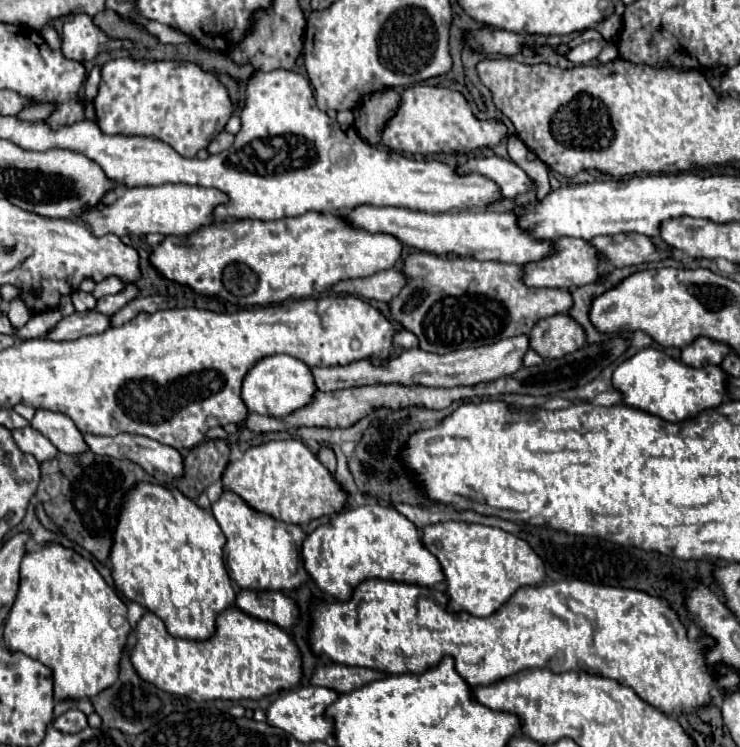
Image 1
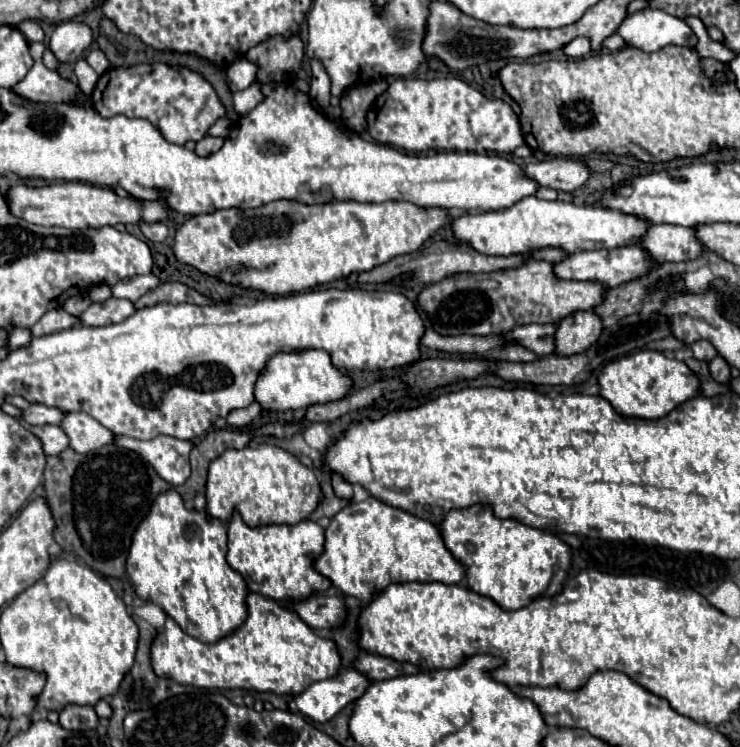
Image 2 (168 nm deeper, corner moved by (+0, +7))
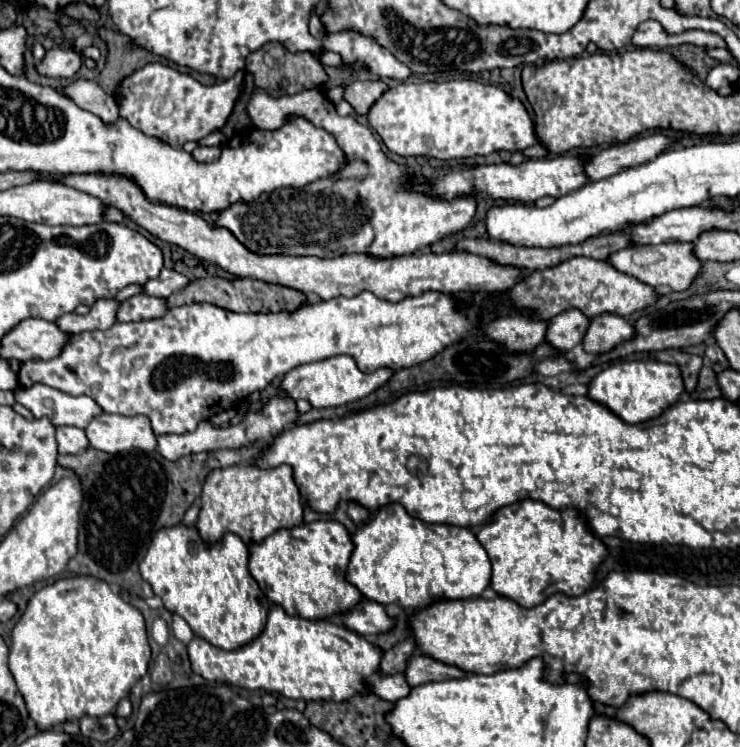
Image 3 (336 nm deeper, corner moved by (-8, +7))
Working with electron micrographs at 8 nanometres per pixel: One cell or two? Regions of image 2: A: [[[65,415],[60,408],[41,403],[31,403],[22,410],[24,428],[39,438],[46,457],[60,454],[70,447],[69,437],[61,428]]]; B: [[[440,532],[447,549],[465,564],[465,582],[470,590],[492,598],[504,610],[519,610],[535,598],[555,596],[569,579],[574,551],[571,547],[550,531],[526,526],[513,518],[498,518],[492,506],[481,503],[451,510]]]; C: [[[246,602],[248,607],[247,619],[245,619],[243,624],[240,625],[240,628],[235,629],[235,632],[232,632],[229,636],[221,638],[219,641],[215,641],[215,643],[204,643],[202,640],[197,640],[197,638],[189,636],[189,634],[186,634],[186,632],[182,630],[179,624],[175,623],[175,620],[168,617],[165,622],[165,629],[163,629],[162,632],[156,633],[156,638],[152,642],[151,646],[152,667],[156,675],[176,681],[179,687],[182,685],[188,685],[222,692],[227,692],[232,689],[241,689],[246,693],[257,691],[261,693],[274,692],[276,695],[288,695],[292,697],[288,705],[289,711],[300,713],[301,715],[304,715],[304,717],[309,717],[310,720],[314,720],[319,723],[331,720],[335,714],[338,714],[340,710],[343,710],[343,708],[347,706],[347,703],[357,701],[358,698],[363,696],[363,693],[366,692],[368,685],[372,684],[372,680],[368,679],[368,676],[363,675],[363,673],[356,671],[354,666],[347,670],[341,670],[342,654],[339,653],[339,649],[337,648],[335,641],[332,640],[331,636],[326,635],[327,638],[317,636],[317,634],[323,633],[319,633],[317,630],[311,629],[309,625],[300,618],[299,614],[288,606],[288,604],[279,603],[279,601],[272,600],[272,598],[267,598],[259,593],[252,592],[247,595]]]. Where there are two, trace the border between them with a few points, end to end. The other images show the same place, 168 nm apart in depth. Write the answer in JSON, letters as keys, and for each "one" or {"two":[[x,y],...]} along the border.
{"A":{"two":[[23,423],[31,423],[33,425],[51,423],[60,425]]},"B":"one","C":{"two":[[340,669],[334,676],[317,680],[292,697]]}}

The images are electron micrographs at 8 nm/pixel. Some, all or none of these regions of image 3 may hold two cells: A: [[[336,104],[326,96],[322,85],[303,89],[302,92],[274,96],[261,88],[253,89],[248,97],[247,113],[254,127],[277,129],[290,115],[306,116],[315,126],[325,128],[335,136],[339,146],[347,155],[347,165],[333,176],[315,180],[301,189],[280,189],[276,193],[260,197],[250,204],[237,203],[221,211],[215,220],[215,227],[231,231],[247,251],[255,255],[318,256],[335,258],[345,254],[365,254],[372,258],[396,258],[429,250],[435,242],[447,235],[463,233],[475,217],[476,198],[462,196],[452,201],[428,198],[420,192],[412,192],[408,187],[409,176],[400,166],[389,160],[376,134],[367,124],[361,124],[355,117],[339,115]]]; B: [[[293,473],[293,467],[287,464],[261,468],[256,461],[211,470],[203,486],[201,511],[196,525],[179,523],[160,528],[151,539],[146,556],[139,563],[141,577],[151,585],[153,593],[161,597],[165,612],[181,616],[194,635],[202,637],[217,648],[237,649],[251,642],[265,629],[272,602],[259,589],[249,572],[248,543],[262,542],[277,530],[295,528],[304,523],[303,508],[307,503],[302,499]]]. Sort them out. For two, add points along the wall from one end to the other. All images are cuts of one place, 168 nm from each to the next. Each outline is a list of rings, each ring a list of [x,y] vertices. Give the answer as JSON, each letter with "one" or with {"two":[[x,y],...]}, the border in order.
{"A":"one","B":{"two":[[196,524],[198,533],[207,542],[214,543],[227,531],[231,531],[247,543]]}}

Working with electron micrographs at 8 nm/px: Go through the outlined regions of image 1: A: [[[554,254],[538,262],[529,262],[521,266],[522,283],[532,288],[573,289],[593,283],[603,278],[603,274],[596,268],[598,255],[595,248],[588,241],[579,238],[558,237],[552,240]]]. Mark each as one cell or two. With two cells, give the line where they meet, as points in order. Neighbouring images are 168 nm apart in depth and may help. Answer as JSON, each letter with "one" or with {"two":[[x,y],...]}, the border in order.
{"A":"one"}

